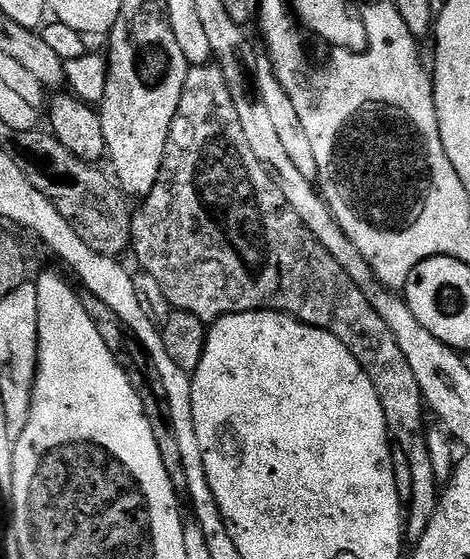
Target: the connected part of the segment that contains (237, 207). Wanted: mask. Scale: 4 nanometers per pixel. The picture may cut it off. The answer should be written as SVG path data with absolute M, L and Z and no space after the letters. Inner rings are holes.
M214 63L188 67L185 90L181 90L181 106L177 106L177 114L173 118L173 126L169 130L169 138L165 146L163 169L153 190L142 201L142 204L143 209L140 212L138 209L134 213L131 222L133 253L135 252L136 258L139 259L138 267L153 278L157 278L157 282L161 282L161 290L165 290L165 298L169 298L172 309L188 312L205 322L220 320L229 312L284 312L286 316L293 316L296 320L331 332L341 342L345 342L345 346L351 351L353 358L357 358L357 362L369 374L385 410L389 435L397 445L398 451L399 448L403 451L403 456L407 459L408 466L411 467L411 504L409 500L409 507L405 512L405 536L411 542L420 540L439 505L441 482L433 474L433 462L429 462L428 429L423 428L425 401L421 386L413 374L413 366L409 366L405 354L401 352L401 346L397 346L397 338L393 338L389 326L385 322L381 322L381 318L375 313L373 306L365 298L365 294L361 294L361 290L352 282L349 274L345 274L345 270L337 264L337 258L333 258L333 254L329 254L329 250L325 250L325 246L313 236L309 226L305 226L305 222L301 222L297 210L293 210L293 206L287 204L285 194L281 194L281 190L275 185L273 178L265 170L265 166L261 162L257 162L257 154L253 154L252 148L249 147L249 142L245 138L245 130L241 126L241 117L237 114L237 106L233 104L233 94L229 92L223 71Z

